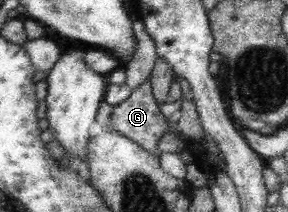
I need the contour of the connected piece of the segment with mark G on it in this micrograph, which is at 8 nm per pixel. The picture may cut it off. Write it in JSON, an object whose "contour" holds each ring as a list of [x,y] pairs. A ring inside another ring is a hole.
{"contour":[[[148,81],[139,84],[123,102],[113,107],[108,128],[139,143],[144,150],[159,154],[157,140],[165,132],[165,118],[153,99]]]}

